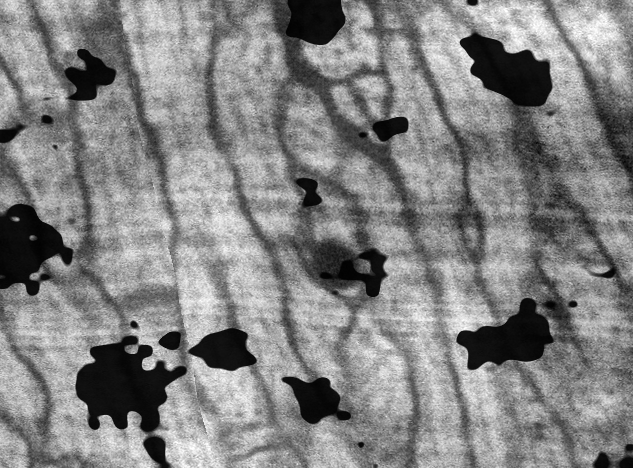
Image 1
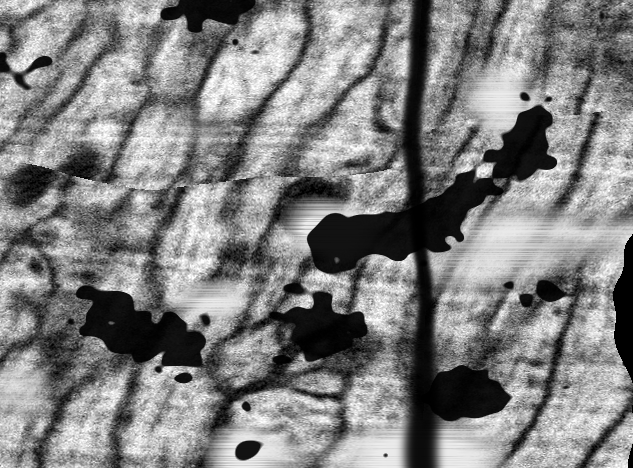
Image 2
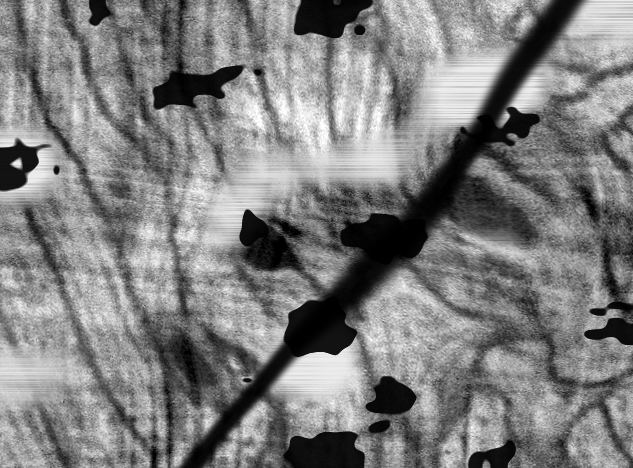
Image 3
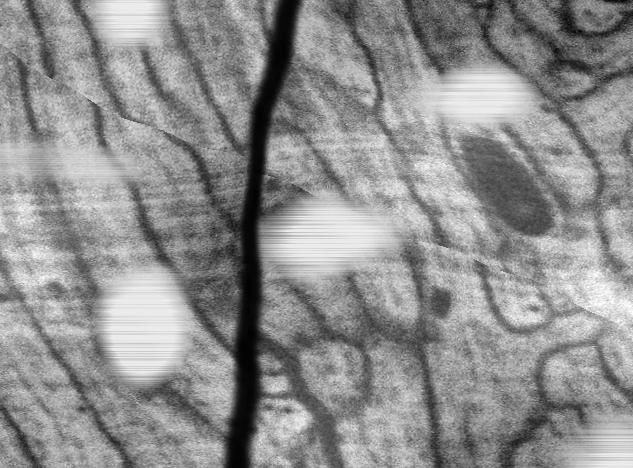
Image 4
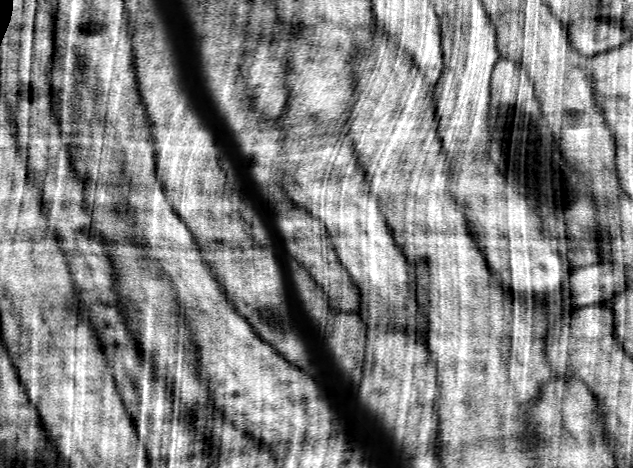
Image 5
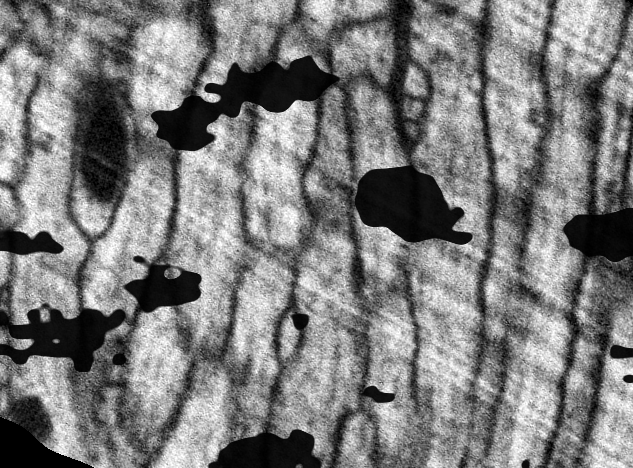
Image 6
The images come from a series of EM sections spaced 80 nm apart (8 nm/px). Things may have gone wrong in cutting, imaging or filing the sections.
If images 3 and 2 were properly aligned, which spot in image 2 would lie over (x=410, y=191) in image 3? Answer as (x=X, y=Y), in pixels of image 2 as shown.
(x=195, y=109)

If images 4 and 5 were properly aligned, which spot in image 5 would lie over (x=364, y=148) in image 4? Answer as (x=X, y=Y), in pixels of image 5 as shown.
(x=410, y=140)

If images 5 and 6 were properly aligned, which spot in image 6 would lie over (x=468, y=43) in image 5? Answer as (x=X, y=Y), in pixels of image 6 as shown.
(x=114, y=272)

